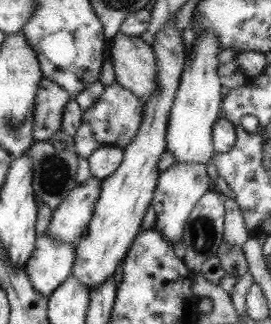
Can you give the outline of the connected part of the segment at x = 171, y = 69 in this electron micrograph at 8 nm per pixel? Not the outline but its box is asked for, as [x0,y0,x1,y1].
[71,16,186,290]

